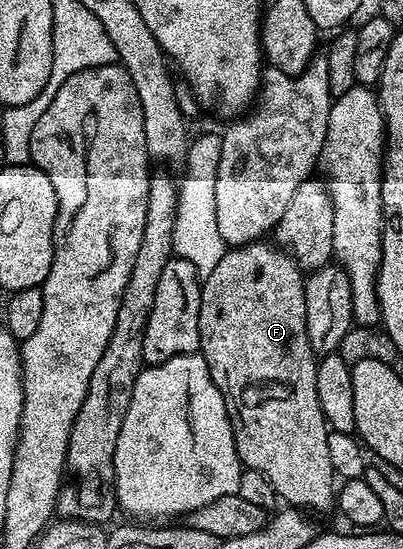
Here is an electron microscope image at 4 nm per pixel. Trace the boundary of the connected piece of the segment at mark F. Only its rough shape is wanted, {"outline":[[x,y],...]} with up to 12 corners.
{"outline":[[227,250],[199,352],[235,445],[296,509],[333,502],[305,276]]}

